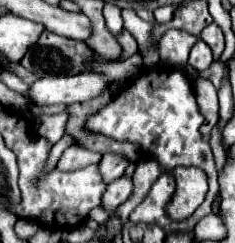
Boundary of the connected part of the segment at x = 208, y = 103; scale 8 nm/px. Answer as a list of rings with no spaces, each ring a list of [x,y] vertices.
[[[199,79],[199,81],[207,81],[207,89],[201,87],[197,89],[197,107],[203,115],[203,125],[201,125],[201,135],[209,141],[211,129],[215,127],[215,123],[219,121],[219,103],[217,103],[217,89],[213,87],[213,83],[209,79]]]

